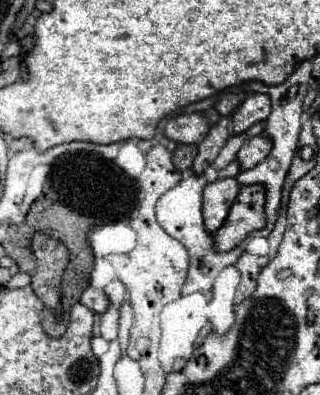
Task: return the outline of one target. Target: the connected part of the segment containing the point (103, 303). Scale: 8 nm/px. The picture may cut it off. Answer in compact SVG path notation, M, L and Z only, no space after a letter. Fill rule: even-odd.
M86 289L86 291L82 293L82 303L84 303L90 311L94 311L94 313L104 313L106 307L108 307L106 295L104 295L102 291L94 291L94 289Z

